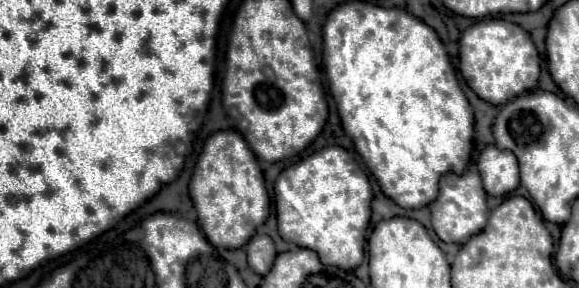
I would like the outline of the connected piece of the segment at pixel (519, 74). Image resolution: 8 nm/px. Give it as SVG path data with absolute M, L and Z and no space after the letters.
M483 19L467 27L459 39L461 75L467 85L483 99L493 105L507 103L537 87L539 81L539 53L529 33L519 25L503 19Z

